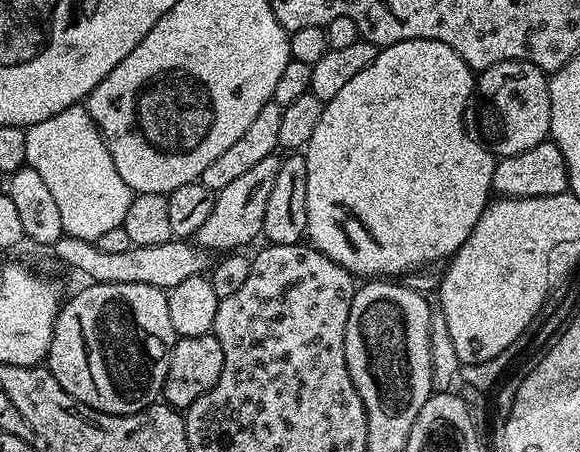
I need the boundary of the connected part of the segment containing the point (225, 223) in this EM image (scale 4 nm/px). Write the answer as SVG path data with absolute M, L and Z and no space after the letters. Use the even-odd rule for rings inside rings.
M272 155L261 159L250 171L245 171L238 179L233 179L229 187L218 190L213 203L213 211L209 219L201 223L194 240L208 251L226 255L232 251L242 250L250 241L260 240L265 223L265 207L269 204L269 191L273 191L273 183L277 180L280 158Z

